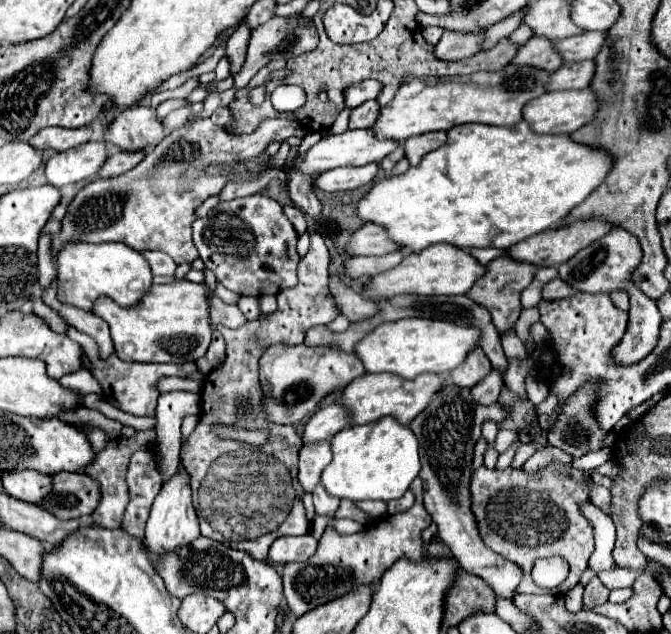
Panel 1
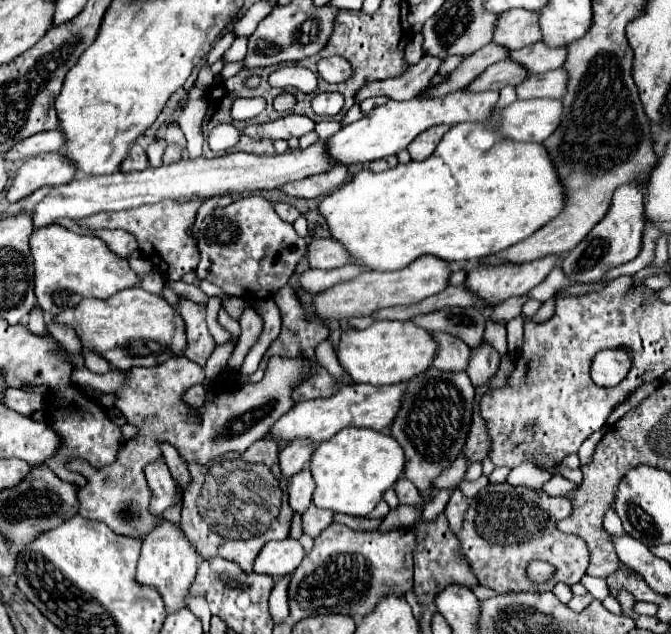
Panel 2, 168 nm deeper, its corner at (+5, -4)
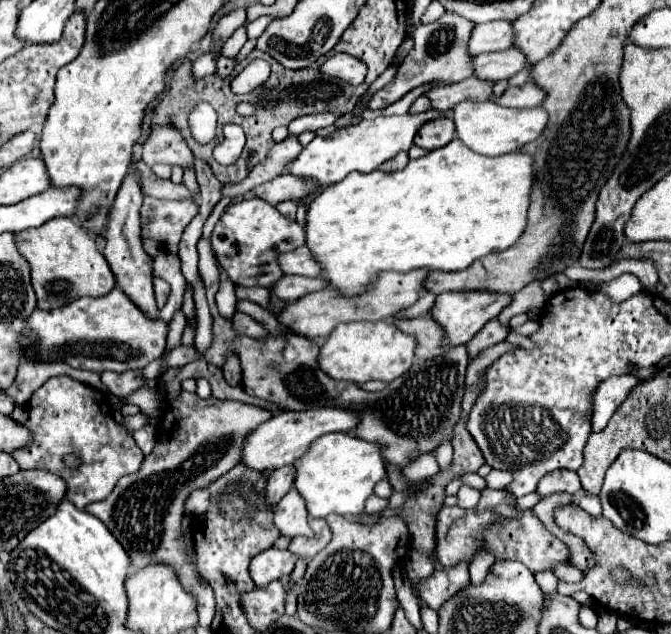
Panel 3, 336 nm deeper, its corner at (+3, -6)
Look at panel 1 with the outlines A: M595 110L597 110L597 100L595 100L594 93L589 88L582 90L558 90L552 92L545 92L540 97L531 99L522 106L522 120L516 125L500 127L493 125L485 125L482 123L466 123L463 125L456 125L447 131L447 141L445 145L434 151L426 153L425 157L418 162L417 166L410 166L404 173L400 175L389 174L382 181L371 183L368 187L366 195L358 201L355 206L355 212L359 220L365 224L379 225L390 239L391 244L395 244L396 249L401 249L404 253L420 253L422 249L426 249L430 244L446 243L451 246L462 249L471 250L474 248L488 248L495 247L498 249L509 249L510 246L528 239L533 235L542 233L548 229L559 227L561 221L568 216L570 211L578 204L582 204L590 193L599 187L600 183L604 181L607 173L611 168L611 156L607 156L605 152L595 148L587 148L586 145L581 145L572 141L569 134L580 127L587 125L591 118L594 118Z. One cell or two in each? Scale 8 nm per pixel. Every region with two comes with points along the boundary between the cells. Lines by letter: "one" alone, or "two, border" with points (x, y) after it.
A: two, border (522, 121), (533, 132), (548, 134), (564, 133), (568, 135)

